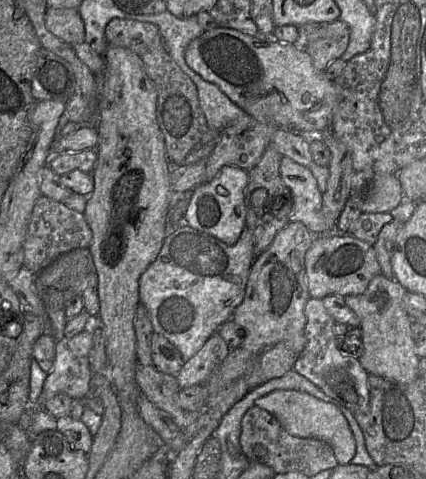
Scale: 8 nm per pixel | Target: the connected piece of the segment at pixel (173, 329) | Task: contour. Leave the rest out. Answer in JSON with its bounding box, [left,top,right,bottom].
[139,223,254,361]

